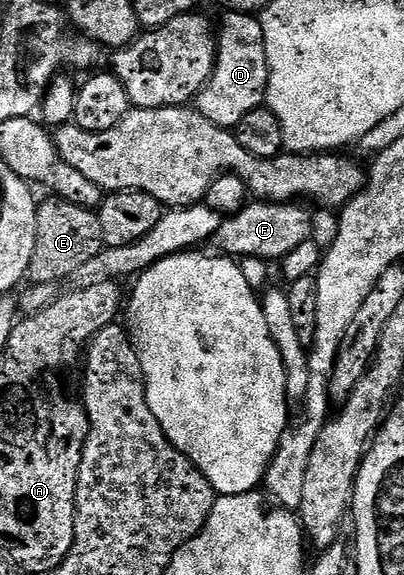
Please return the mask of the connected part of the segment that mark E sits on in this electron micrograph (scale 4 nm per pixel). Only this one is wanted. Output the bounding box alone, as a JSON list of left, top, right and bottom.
[28,199,102,286]

